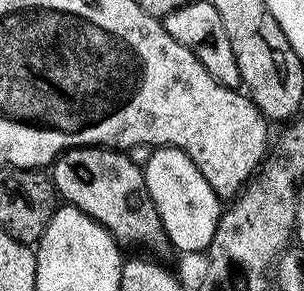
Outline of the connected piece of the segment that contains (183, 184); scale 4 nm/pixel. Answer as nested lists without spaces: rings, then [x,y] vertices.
[[[162,146],[150,151],[149,161],[144,161],[145,185],[149,191],[149,197],[153,200],[157,213],[161,216],[161,227],[164,235],[178,248],[181,254],[201,254],[209,247],[212,236],[216,232],[217,224],[223,213],[222,201],[215,190],[208,184],[206,178],[195,166],[195,162],[184,152],[183,149]]]

